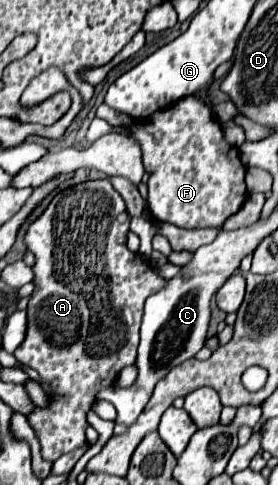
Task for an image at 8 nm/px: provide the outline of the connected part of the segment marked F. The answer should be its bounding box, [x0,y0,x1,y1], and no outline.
[126,96,246,228]

